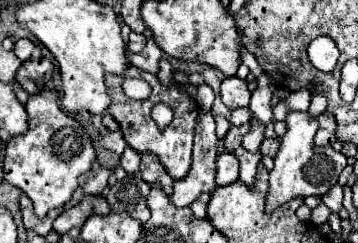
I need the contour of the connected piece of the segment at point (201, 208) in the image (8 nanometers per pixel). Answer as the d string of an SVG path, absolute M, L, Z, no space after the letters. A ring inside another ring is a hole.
M205 193L201 199L197 199L197 201L191 205L191 211L193 211L193 215L195 215L197 219L207 217L207 205L209 205L209 199L211 199L211 195Z

